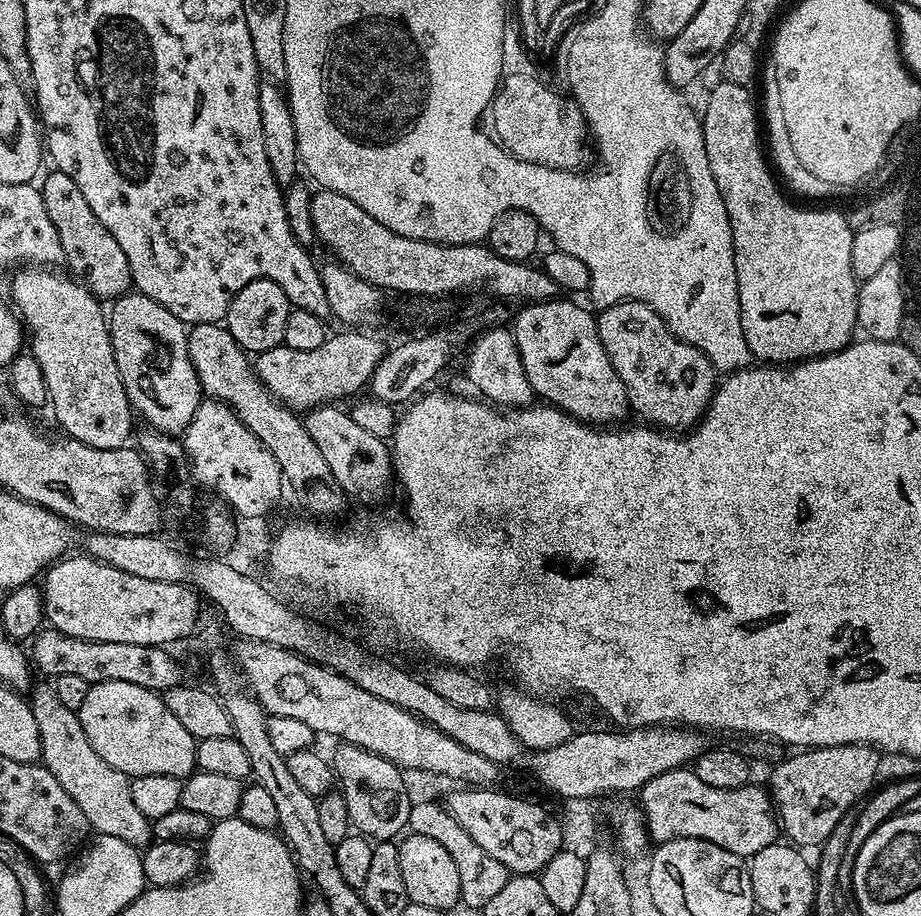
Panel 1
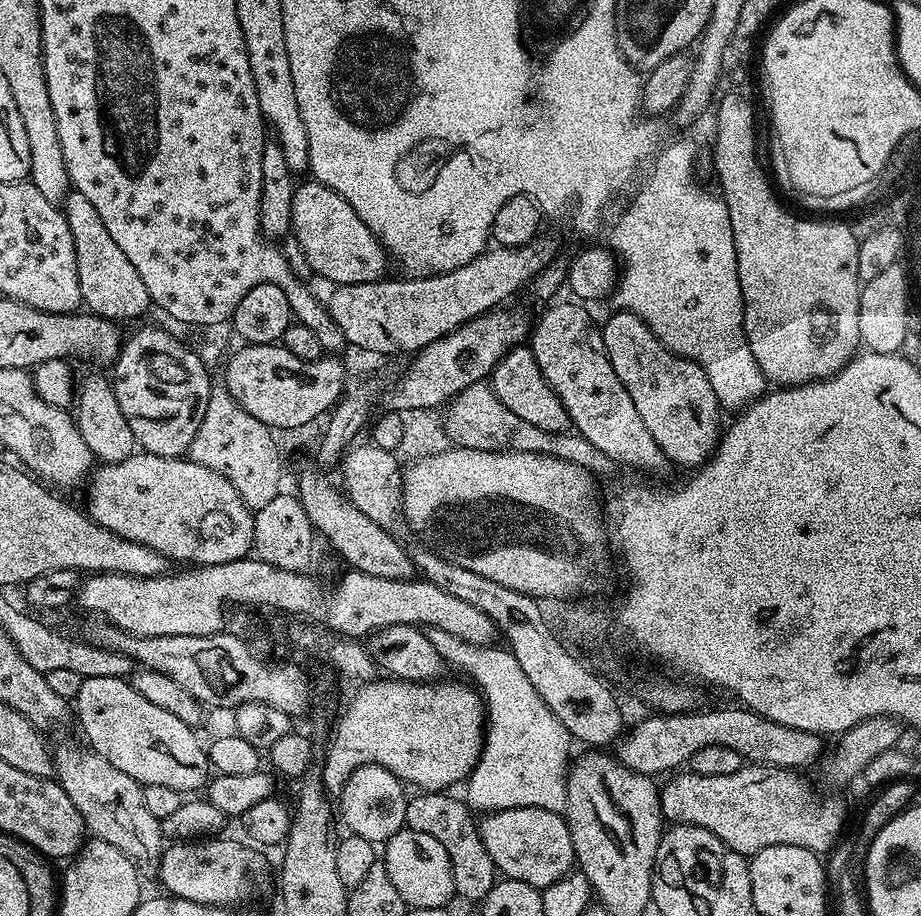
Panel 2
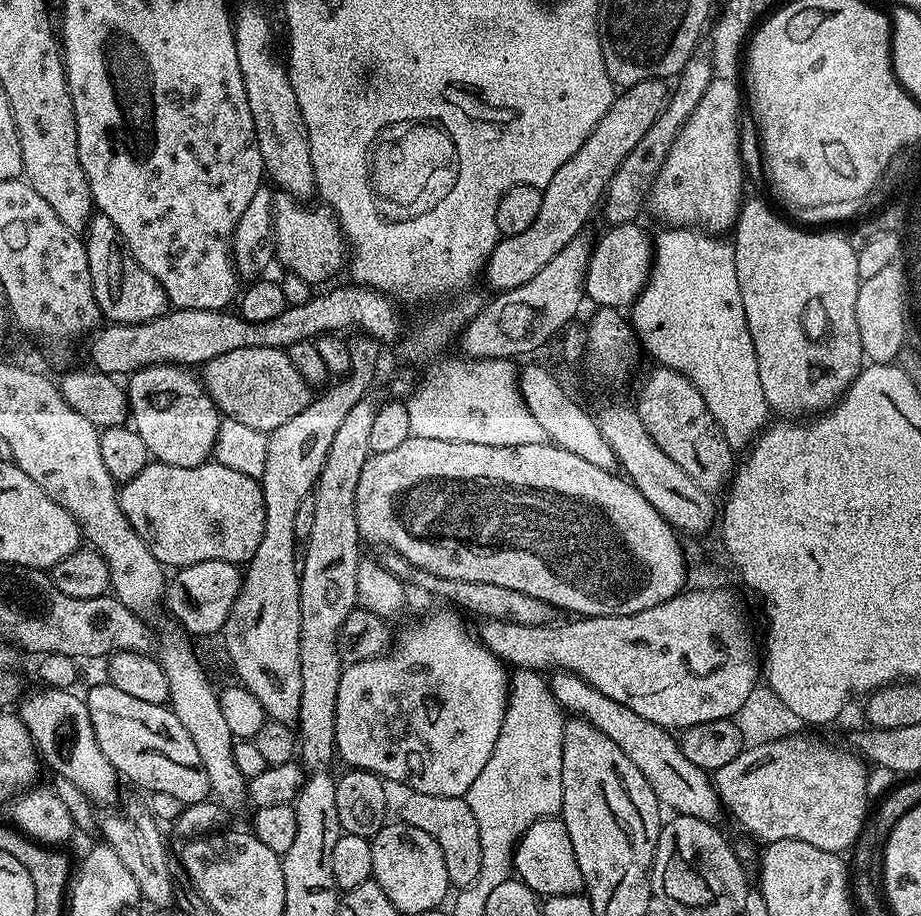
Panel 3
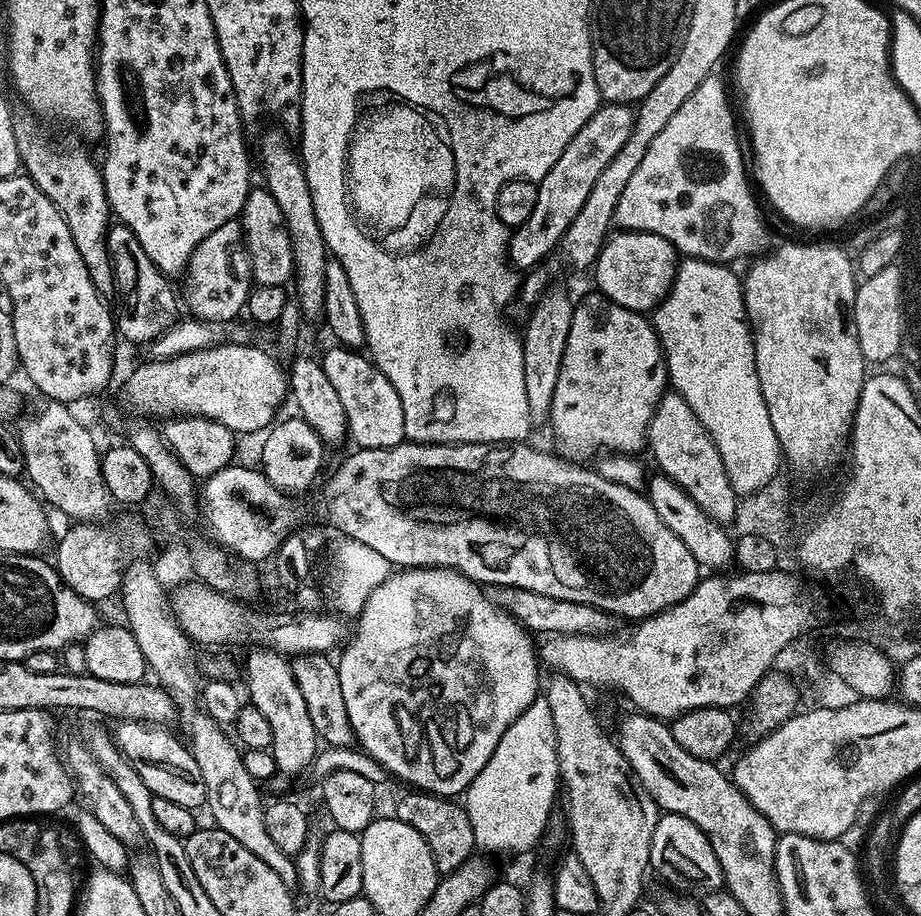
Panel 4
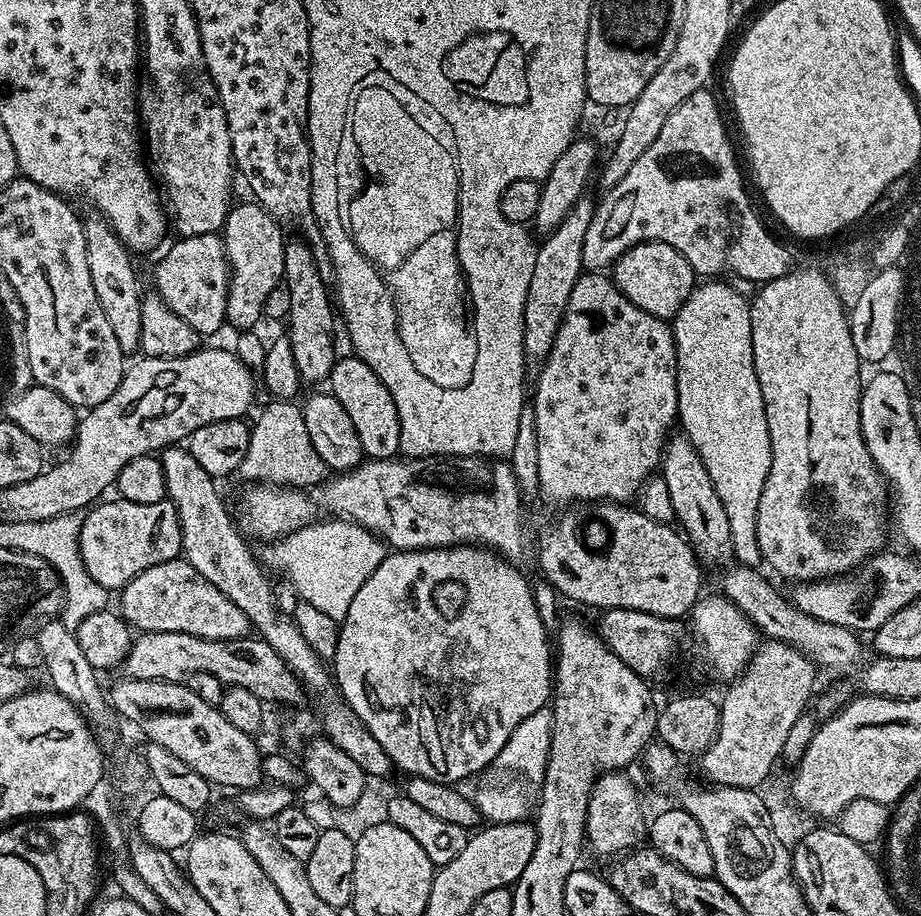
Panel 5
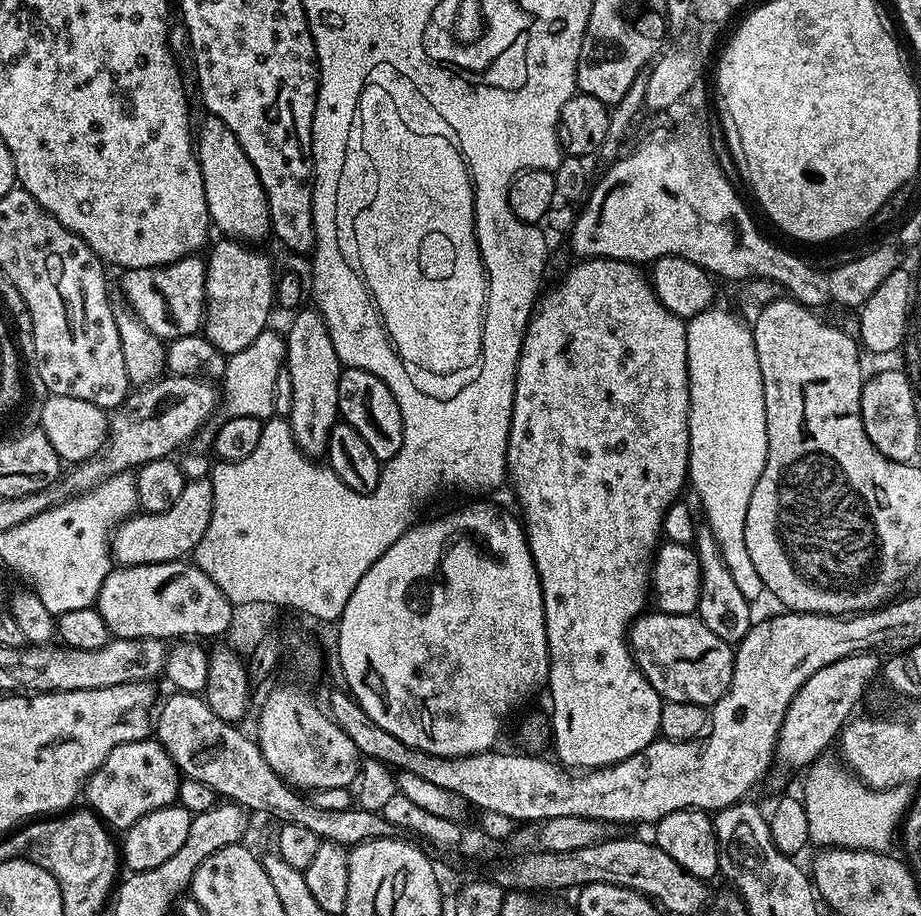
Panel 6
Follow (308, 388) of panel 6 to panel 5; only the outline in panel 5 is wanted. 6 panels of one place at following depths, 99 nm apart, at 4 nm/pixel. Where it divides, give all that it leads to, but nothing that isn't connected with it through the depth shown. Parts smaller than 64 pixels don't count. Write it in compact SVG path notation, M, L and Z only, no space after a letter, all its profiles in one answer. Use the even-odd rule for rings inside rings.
M299 238L285 239L282 284L288 289L290 296L286 335L288 341L294 346L294 362L298 365L298 374L305 385L323 385L338 359L338 353L336 353L338 316L334 311L334 300L330 295L329 285L319 272L314 254L310 254L310 246L306 241Z

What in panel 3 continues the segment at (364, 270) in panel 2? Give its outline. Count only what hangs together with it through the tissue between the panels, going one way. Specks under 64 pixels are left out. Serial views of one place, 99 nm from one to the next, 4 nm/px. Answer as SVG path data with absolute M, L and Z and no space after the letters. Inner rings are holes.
M277 191L275 196L272 199L272 226L270 229L270 240L271 243L274 245L274 256L281 260L282 263L285 264L284 268L287 269L289 272L294 272L296 275L300 275L302 279L305 280L306 283L310 284L311 286L318 286L318 284L327 285L329 282L327 280L332 280L335 278L336 275L340 272L340 267L345 267L346 264L346 241L344 239L344 234L340 230L340 225L337 224L335 216L332 215L331 211L327 207L319 206L320 208L307 208L305 201L303 199L297 198L295 196L291 196L290 194L286 194L282 191Z

